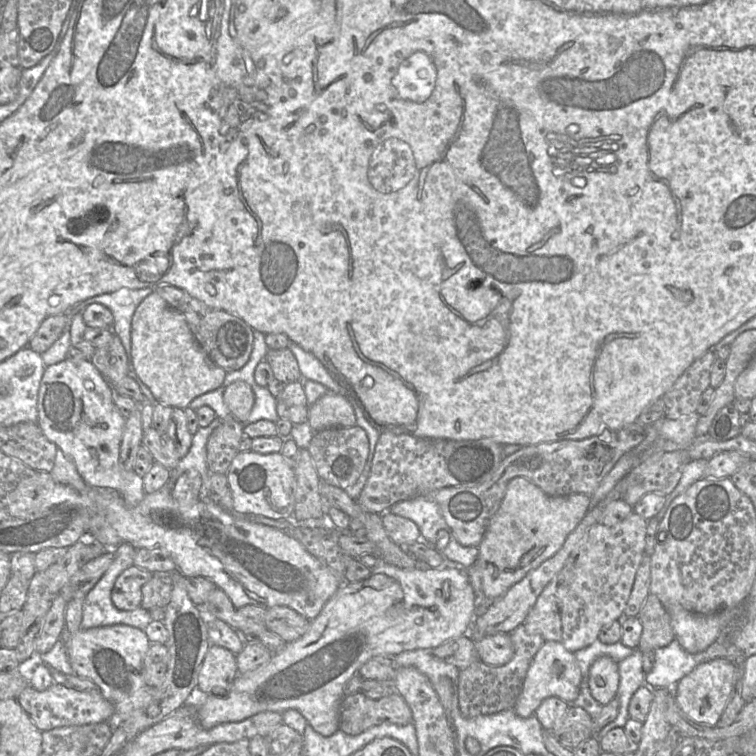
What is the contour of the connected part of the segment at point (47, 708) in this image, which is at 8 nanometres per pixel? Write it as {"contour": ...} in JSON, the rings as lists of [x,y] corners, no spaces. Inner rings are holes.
{"contour":[[[54,683],[49,688],[38,691],[26,687],[16,699],[27,712],[35,726],[42,732],[58,727],[114,722],[115,708],[99,689],[79,691]]]}

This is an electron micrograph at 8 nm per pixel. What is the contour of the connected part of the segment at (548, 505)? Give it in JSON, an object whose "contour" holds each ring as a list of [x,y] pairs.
{"contour":[[[512,478],[477,547],[476,567],[486,598],[492,601],[501,597],[530,570],[553,556],[590,507],[591,496],[579,493],[549,496],[527,478]]]}

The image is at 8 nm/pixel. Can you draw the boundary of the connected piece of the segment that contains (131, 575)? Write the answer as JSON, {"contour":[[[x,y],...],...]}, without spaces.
{"contour":[[[134,565],[124,570],[116,579],[111,600],[119,610],[130,611],[141,606],[142,587],[153,573]]]}

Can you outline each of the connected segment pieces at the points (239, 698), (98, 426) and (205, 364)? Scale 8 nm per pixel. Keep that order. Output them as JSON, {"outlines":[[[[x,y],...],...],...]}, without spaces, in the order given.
{"outlines":[[[[379,560],[378,564],[371,568],[371,575],[369,578],[358,582],[342,584],[337,592],[324,605],[319,615],[310,621],[310,627],[302,637],[293,642],[286,643],[286,645],[280,651],[273,654],[272,658],[266,664],[253,671],[239,674],[224,695],[210,694],[200,698],[198,706],[199,723],[203,728],[210,729],[221,723],[242,721],[250,716],[264,711],[283,713],[288,709],[294,709],[304,716],[308,725],[311,726],[315,732],[322,736],[329,737],[339,730],[341,702],[346,696],[345,686],[349,680],[358,674],[359,669],[366,662],[378,656],[395,657],[396,655],[405,651],[434,649],[448,640],[469,635],[471,626],[473,623],[475,623],[475,619],[477,618],[474,616],[475,608],[474,590],[465,570],[462,567],[431,568],[429,566],[424,566],[413,569],[402,569]]],[[[69,355],[61,362],[46,366],[44,370],[37,397],[36,422],[44,435],[74,462],[77,471],[89,486],[115,489],[121,494],[128,507],[135,507],[146,493],[143,478],[133,469],[127,469],[120,461],[120,445],[126,418],[116,408],[113,396],[113,387],[91,361]]],[[[157,292],[143,299],[131,322],[131,356],[127,375],[140,386],[146,400],[173,408],[187,408],[196,397],[219,388],[227,372],[216,365],[197,343],[185,316],[172,308]]]]}

